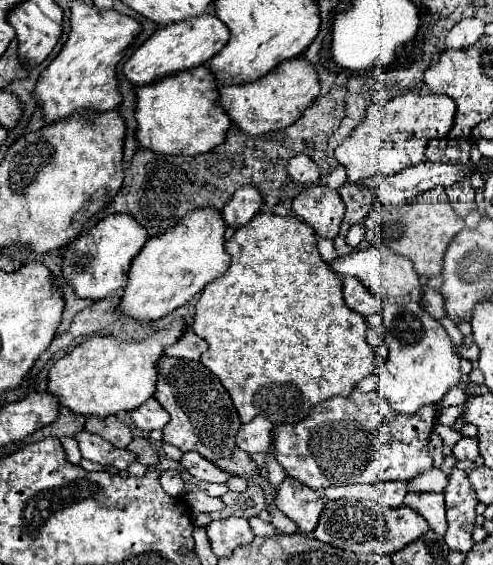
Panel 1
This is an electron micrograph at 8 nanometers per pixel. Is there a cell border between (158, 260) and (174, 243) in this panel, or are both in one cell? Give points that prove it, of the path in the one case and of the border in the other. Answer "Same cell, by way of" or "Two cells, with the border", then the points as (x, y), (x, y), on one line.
Same cell, by way of (168, 254)

